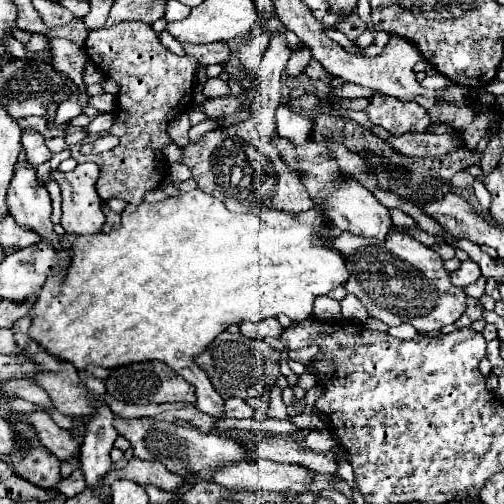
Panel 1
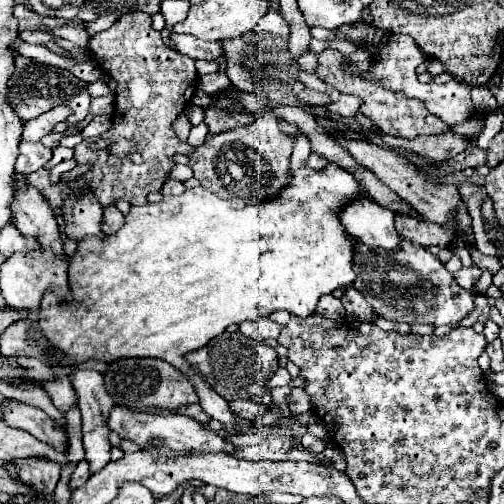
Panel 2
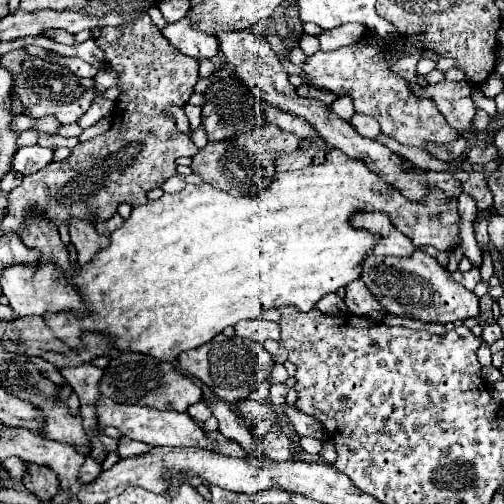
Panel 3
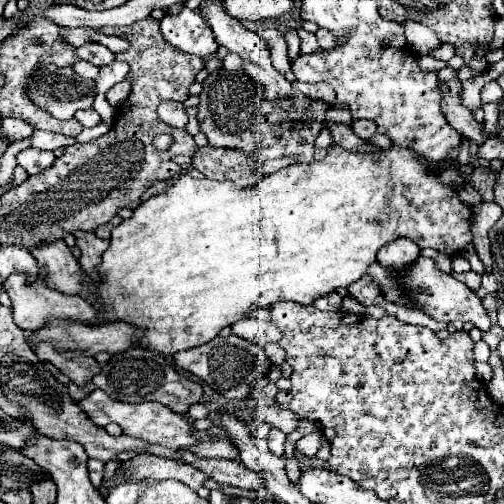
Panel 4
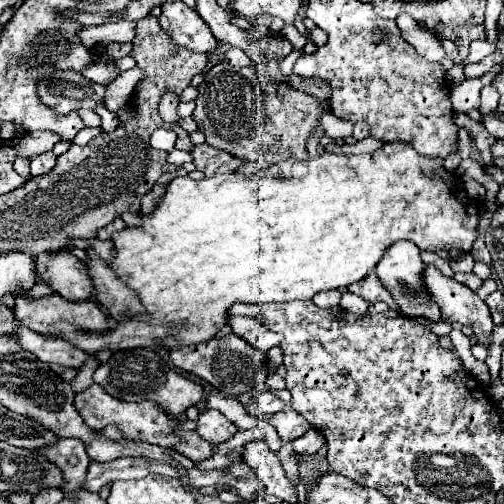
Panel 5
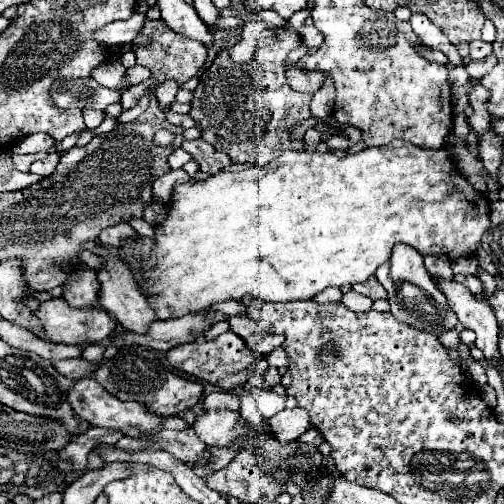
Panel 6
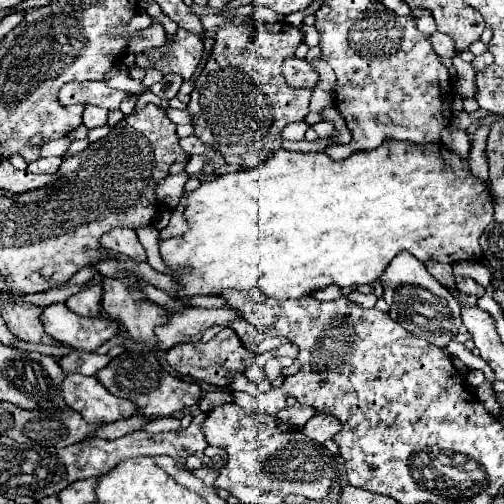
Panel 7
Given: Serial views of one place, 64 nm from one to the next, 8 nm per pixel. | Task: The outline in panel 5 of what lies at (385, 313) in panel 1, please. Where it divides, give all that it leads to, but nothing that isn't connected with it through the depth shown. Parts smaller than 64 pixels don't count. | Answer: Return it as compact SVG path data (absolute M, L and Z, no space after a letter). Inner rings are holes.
M434 266L424 268L424 284L432 298L440 304L442 316L452 322L470 322L478 342L484 348L490 348L490 334L496 324L492 322L490 308L476 296L476 292L468 290L454 278L442 276Z

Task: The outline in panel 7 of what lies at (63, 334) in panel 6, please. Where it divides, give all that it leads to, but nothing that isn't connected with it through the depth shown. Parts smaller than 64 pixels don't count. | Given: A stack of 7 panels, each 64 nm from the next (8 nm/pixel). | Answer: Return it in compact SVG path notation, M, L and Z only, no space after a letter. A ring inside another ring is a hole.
M50 304L40 316L46 334L76 350L96 350L118 334L118 324L110 318L82 318L68 312L66 304Z

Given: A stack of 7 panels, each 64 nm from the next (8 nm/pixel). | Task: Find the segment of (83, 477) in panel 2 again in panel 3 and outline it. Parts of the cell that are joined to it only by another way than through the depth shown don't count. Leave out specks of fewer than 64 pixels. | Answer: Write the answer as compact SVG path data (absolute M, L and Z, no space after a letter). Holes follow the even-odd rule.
M88 456L80 470L80 480L94 482L100 476L100 472L102 472L102 464L98 464L98 460L92 460L92 456Z

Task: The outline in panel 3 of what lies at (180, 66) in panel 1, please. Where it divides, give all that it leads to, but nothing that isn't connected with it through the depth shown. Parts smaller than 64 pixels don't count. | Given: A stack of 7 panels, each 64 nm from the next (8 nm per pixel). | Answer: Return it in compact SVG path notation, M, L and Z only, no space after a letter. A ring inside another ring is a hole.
M144 14L140 20L114 26L114 28L102 28L100 36L96 38L96 44L106 52L106 62L110 62L120 72L118 86L124 90L122 96L116 102L114 116L112 116L112 128L88 142L78 142L78 146L72 148L72 154L62 162L50 162L46 168L42 168L36 174L24 176L24 182L14 188L8 194L8 210L6 218L2 220L2 232L16 232L22 236L24 222L34 214L42 216L44 220L52 222L56 228L60 224L70 224L72 220L90 220L92 224L102 224L108 218L116 214L116 208L120 204L130 204L132 208L146 204L146 192L152 188L160 188L170 176L176 176L176 164L174 160L178 156L194 156L198 148L194 146L192 138L188 134L182 134L170 118L166 118L162 112L168 104L184 106L188 98L194 92L194 84L198 82L198 60L188 58L182 52L178 52L160 32L156 24L152 24L150 16Z

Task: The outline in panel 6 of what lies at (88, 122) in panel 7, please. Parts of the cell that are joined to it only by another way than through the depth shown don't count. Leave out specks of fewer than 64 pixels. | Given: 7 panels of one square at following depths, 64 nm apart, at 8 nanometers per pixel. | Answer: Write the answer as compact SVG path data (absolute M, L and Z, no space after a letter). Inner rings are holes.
M84 110L84 122L86 122L86 128L88 130L94 130L96 126L102 124L102 120L106 118L106 112L100 112L100 110Z

